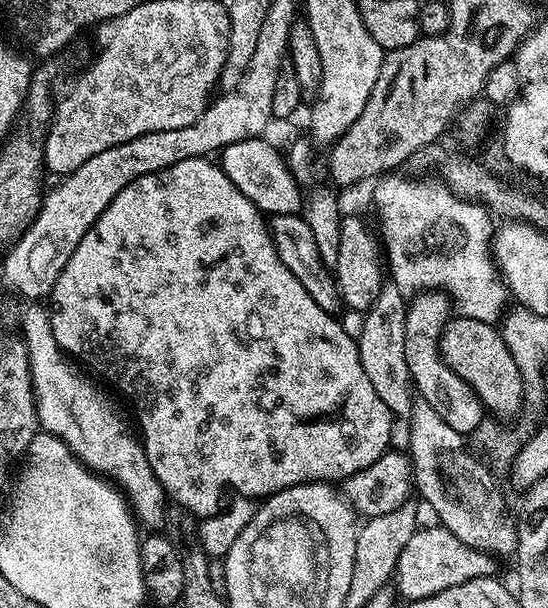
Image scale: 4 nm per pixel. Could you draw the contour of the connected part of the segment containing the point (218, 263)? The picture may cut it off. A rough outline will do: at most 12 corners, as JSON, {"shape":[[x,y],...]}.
{"shape":[[210,158],[125,185],[53,337],[214,515],[391,447]]}

